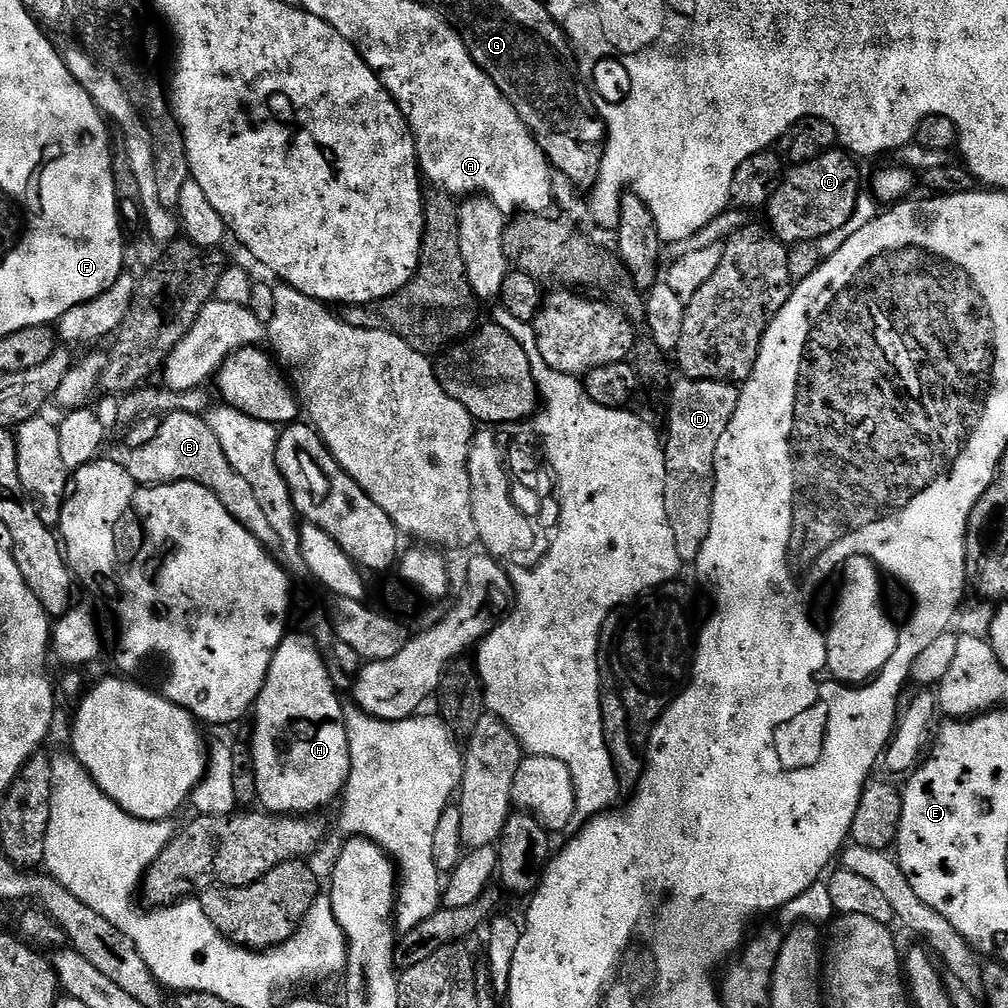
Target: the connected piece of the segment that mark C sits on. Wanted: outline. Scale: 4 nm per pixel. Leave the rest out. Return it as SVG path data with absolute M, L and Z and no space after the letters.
M829 150L804 164L789 167L778 190L766 205L767 227L783 244L795 246L803 240L815 242L849 221L854 206L862 195L857 161L847 151Z

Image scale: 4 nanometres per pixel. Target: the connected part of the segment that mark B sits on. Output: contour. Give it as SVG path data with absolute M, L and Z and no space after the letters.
M171 412L160 421L158 434L146 446L138 446L127 453L129 456L122 460L123 466L139 484L173 484L189 480L195 484L206 486L219 498L222 506L230 510L232 517L265 548L272 550L279 545L280 540L270 526L261 503L257 501L253 487L246 478L242 478L237 470L231 466L230 461L218 444L214 431L210 430L203 415L194 413Z

